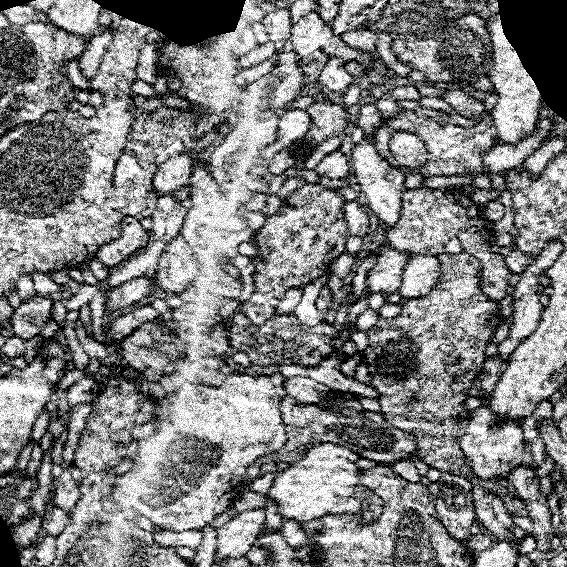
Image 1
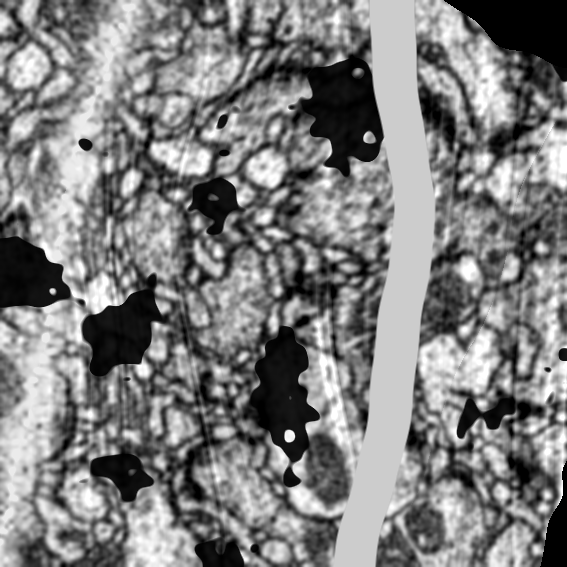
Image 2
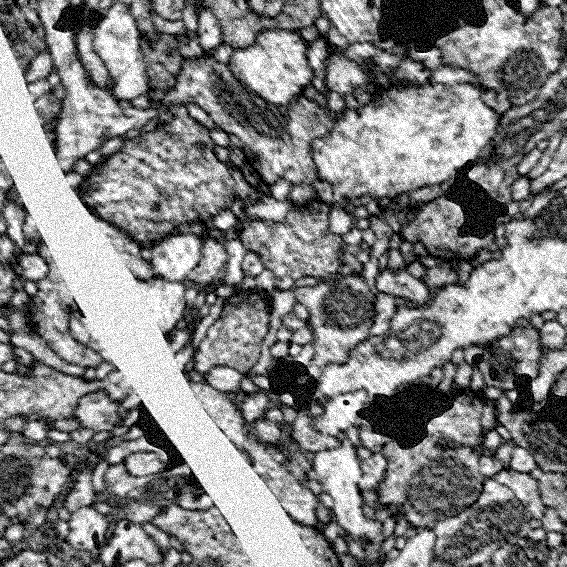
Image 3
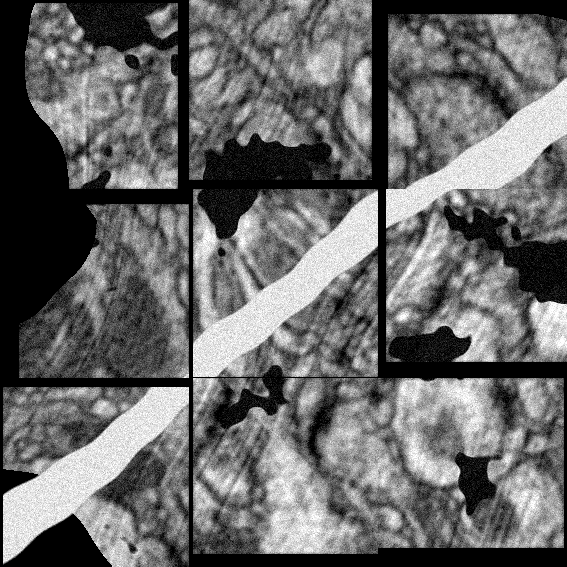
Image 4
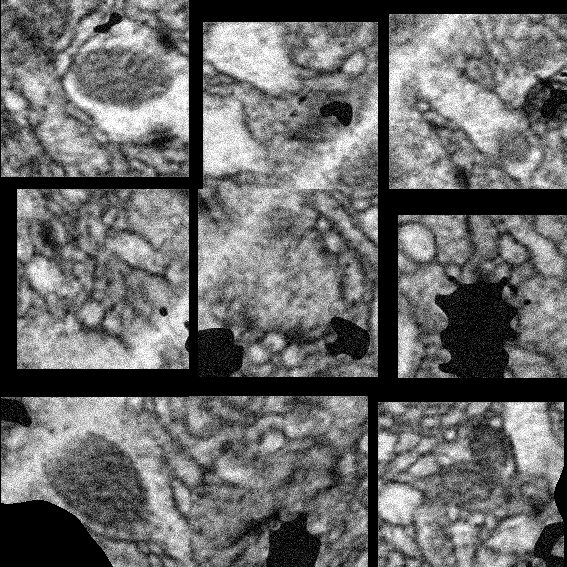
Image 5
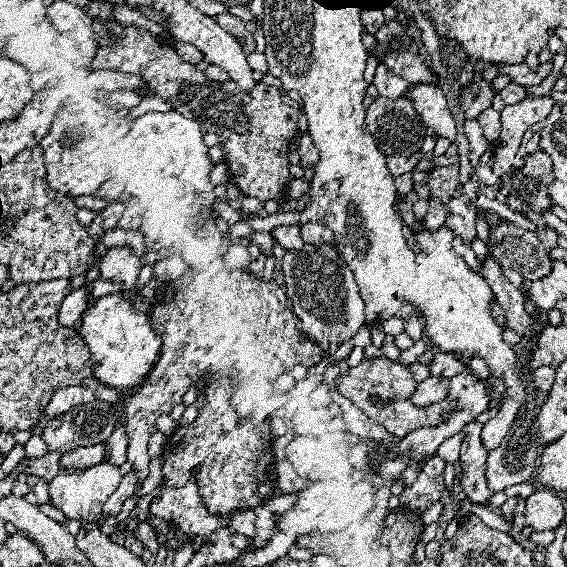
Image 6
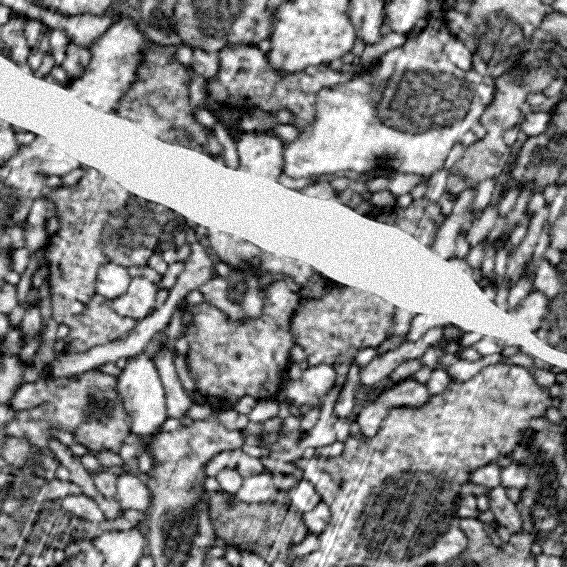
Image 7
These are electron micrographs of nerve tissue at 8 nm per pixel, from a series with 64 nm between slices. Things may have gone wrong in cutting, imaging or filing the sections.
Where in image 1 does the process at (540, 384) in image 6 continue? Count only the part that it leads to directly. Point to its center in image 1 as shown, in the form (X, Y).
(257, 72)

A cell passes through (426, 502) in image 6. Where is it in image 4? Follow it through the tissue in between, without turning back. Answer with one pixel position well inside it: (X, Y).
(281, 28)

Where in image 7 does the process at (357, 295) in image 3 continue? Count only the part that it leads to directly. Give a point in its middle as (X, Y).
(315, 382)

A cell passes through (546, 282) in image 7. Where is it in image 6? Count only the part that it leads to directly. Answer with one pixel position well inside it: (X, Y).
(390, 86)

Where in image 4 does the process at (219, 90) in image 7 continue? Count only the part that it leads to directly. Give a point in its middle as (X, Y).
(514, 277)

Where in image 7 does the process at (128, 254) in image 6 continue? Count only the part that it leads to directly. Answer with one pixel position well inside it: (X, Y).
(410, 6)

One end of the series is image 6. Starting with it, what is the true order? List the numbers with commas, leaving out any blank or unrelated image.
6, 3, 4, 2, 1, 5, 7

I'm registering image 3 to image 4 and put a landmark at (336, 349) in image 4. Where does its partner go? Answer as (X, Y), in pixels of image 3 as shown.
(377, 269)

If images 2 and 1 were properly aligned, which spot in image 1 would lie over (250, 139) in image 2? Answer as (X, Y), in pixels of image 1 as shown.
(431, 239)

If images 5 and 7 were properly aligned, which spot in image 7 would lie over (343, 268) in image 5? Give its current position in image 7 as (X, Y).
(181, 341)

